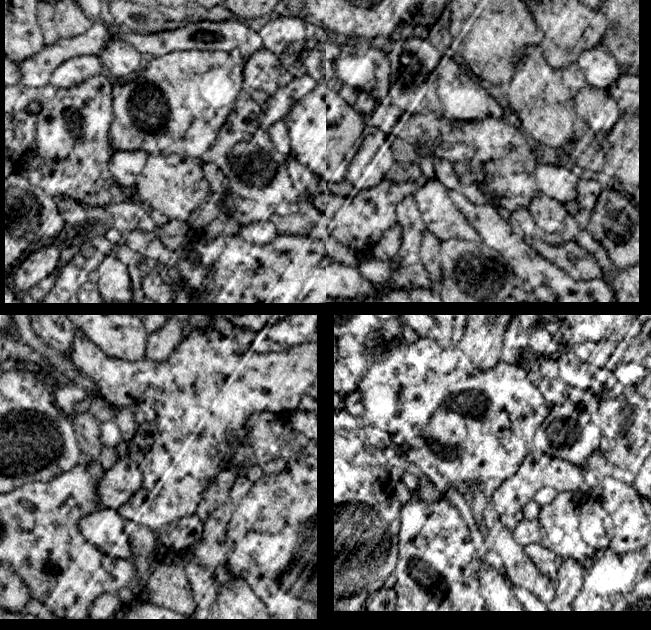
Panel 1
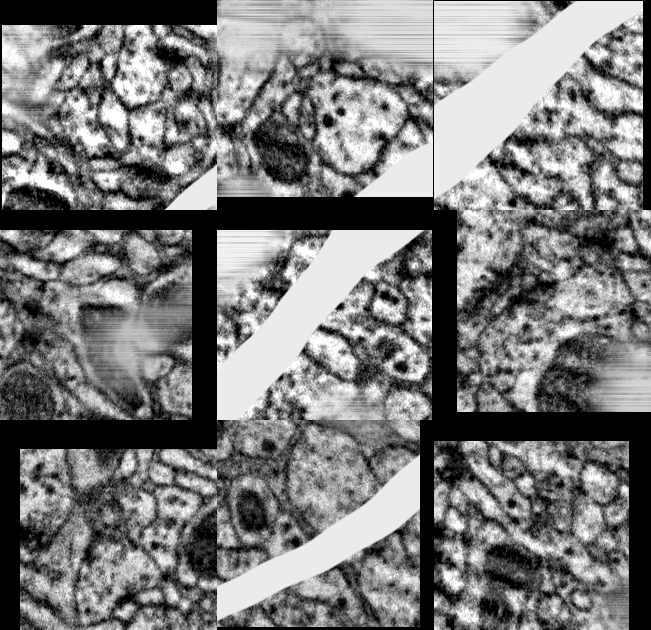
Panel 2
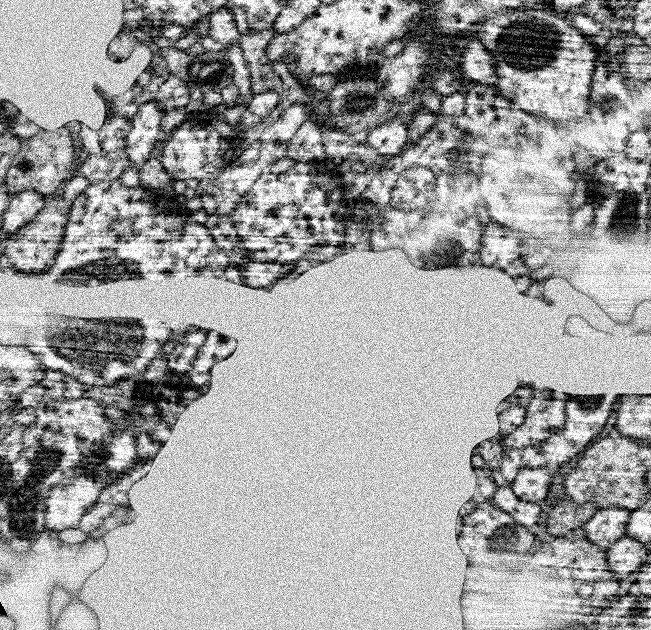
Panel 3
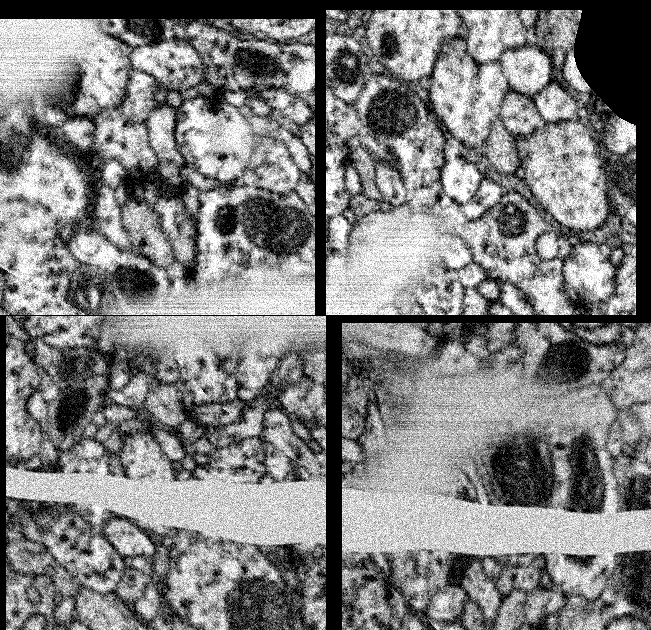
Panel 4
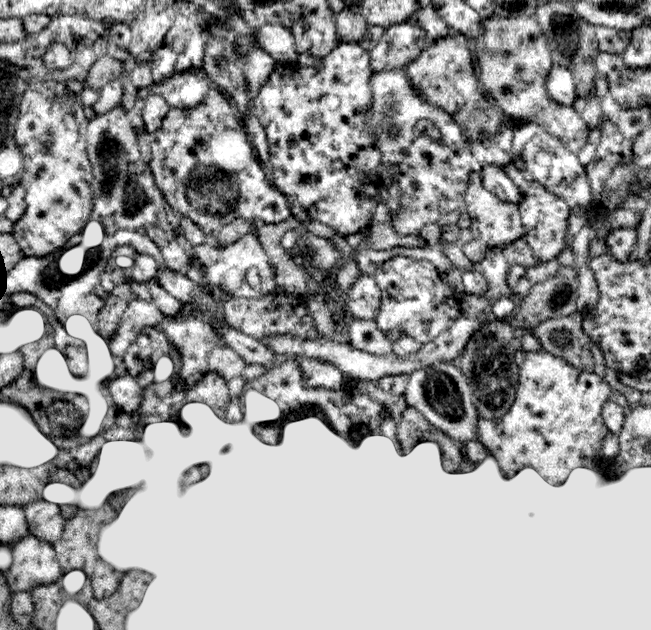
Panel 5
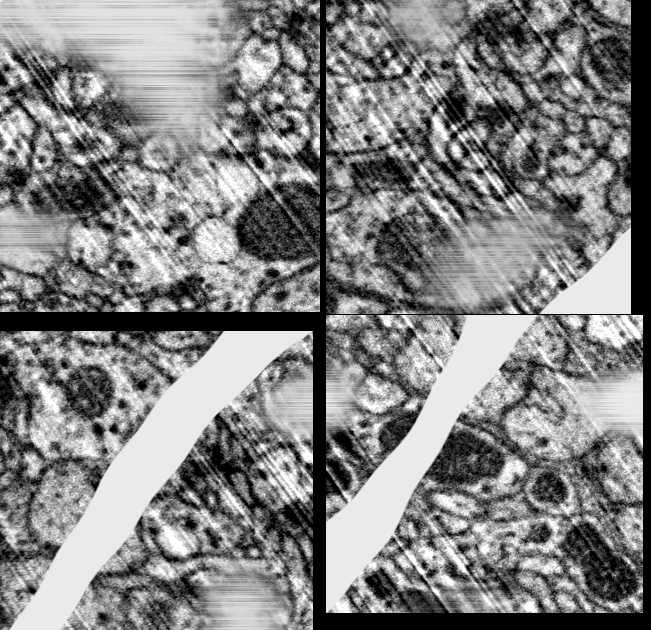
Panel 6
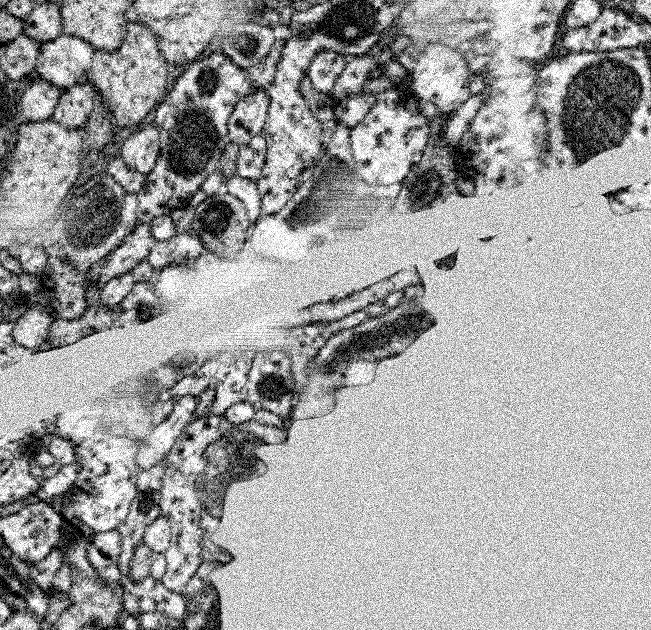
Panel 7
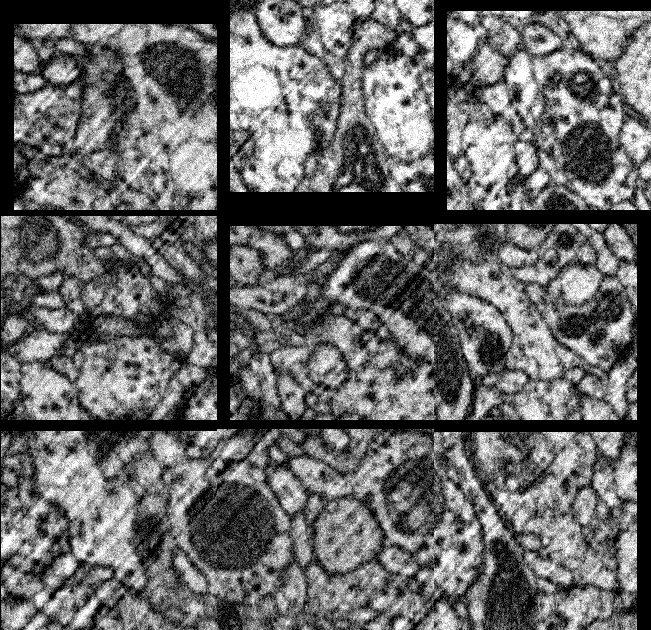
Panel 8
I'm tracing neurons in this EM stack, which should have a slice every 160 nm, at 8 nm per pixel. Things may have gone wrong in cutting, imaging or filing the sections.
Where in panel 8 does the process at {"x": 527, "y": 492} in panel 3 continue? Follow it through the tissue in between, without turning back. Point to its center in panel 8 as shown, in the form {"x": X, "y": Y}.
{"x": 639, "y": 142}

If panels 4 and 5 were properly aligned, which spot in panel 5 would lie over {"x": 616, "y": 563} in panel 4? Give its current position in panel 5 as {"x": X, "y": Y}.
{"x": 20, "y": 105}

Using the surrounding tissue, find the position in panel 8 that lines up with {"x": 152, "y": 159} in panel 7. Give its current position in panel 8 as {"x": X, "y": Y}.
{"x": 629, "y": 157}

